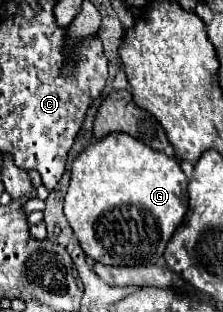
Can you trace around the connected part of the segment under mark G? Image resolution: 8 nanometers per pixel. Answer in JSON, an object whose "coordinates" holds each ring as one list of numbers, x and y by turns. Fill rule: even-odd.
{"coordinates":[[109,133,89,143,71,165,71,181,65,195,65,217,79,239,83,251,93,261,105,265,157,263,173,231,187,213,187,177,177,159,155,151,127,133]]}

